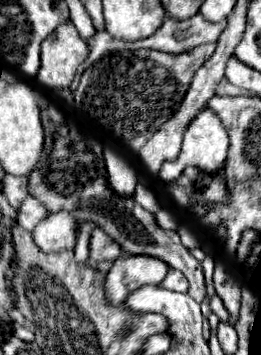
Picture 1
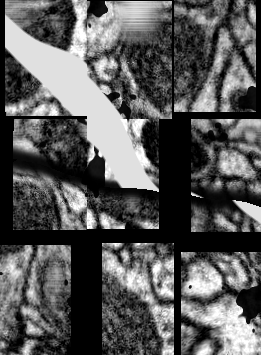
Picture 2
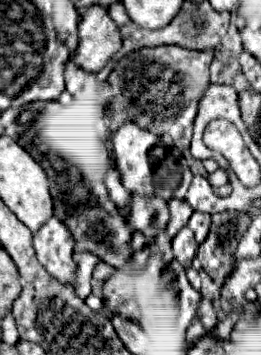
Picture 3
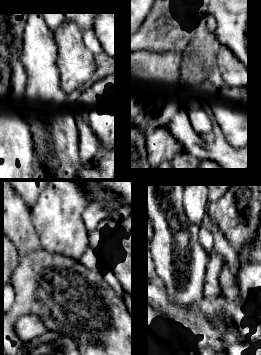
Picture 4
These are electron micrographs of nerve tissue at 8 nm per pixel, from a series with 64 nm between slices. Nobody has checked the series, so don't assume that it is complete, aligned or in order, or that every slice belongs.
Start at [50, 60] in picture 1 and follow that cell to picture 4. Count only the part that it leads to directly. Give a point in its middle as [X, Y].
[76, 61]

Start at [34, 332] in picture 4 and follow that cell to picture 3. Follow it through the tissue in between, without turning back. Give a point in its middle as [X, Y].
[30, 352]

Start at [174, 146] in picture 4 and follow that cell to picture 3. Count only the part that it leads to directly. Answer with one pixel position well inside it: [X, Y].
[181, 213]

